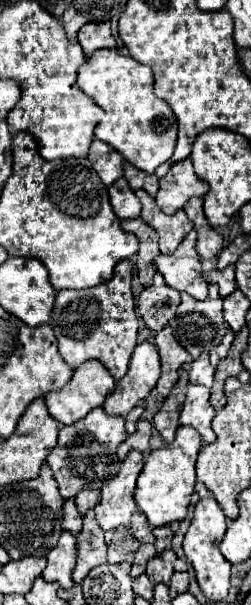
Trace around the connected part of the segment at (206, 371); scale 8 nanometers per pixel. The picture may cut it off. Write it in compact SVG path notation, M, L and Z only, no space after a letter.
M203 352L203 356L199 356L197 360L191 362L189 366L189 382L191 384L201 384L211 388L213 386L213 372L215 368L209 364L209 352Z

